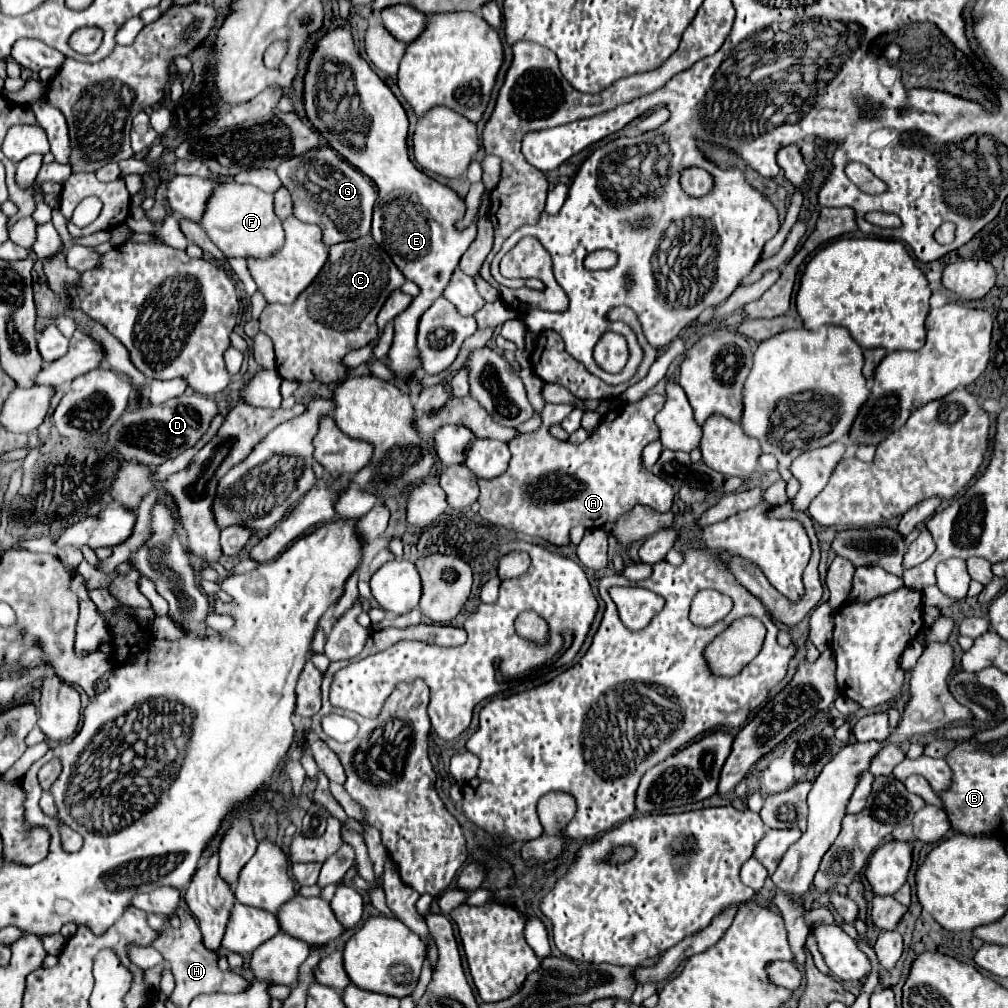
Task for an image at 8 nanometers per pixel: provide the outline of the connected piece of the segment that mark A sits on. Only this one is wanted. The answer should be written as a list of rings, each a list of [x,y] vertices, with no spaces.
[[[647,394],[639,402],[625,402],[617,410],[611,410],[605,414],[603,422],[595,432],[581,444],[561,442],[555,436],[551,436],[549,428],[555,424],[561,424],[563,416],[567,416],[573,410],[573,404],[545,404],[545,408],[539,412],[541,426],[533,434],[519,434],[509,442],[511,450],[511,462],[503,476],[485,480],[479,478],[479,514],[487,522],[495,526],[503,526],[515,532],[523,532],[529,536],[543,538],[551,544],[569,544],[569,530],[577,524],[583,524],[585,528],[601,528],[607,520],[615,520],[627,510],[631,510],[635,504],[647,504],[651,508],[657,508],[665,513],[671,510],[675,492],[673,487],[661,478],[657,478],[651,470],[643,466],[641,450],[645,444],[659,438],[659,430],[653,422],[655,414],[663,408],[665,396],[661,394]]]

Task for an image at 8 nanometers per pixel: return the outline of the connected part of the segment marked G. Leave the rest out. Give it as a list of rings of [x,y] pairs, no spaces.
[[[321,144],[317,150],[285,160],[275,168],[275,172],[293,198],[293,216],[301,222],[317,224],[327,246],[369,234],[373,206],[379,196],[377,188],[331,146]]]

